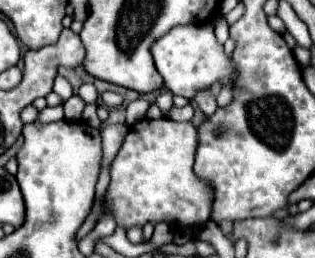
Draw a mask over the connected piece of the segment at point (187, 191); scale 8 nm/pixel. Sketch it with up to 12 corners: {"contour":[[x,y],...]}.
{"contour":[[144,118],[110,162],[100,218],[206,224],[192,122]]}

